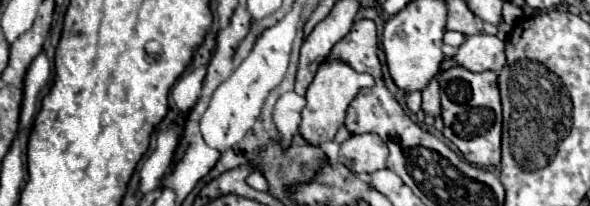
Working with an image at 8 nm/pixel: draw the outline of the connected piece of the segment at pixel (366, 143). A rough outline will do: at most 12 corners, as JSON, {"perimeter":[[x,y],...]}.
{"perimeter":[[376,134],[350,136],[340,162],[356,174],[386,168],[388,148]]}

